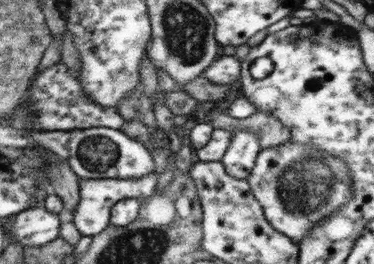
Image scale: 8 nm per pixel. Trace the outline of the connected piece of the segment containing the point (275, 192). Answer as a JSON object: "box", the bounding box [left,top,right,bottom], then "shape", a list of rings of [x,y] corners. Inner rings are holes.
{"box":[245,141,353,245],"shape":[[[292,141],[261,150],[252,173],[245,180],[263,207],[270,226],[298,245],[308,239],[316,223],[353,196],[346,162],[316,150],[313,145]]]}

